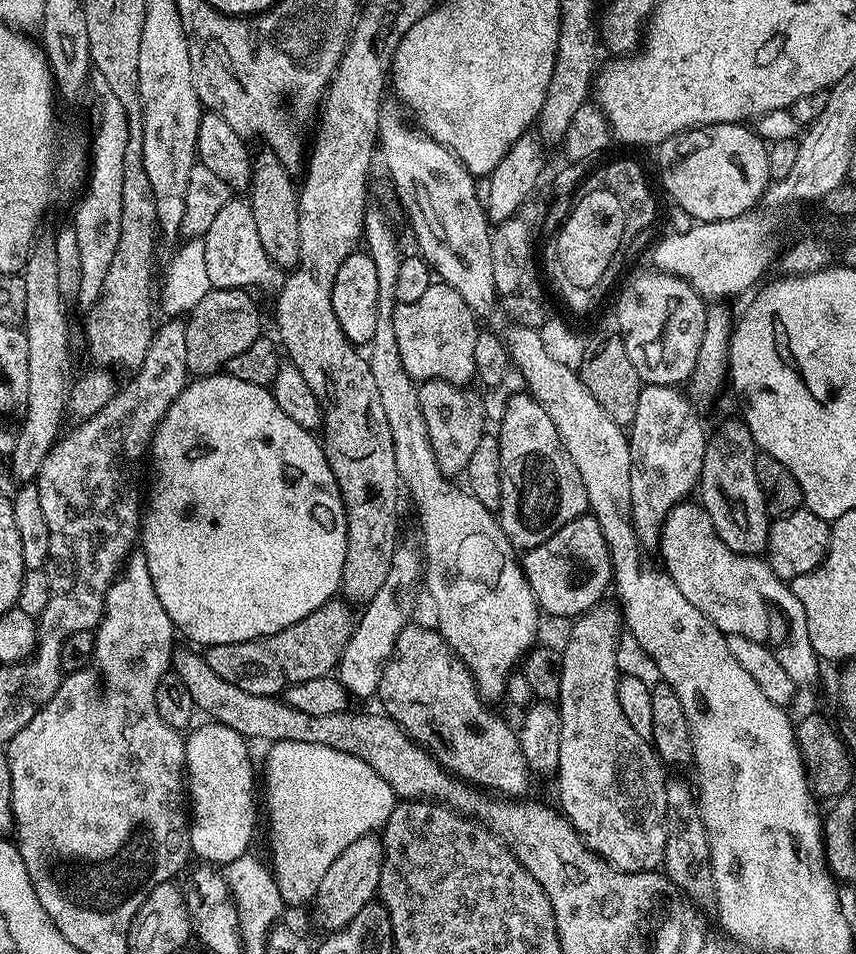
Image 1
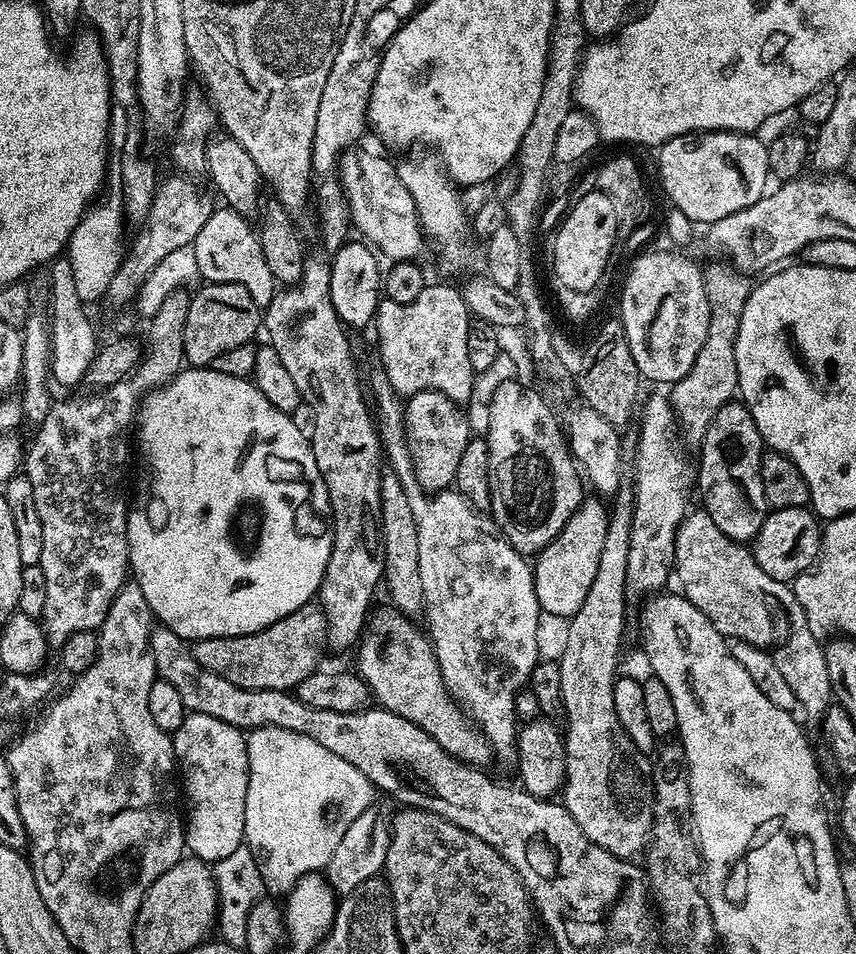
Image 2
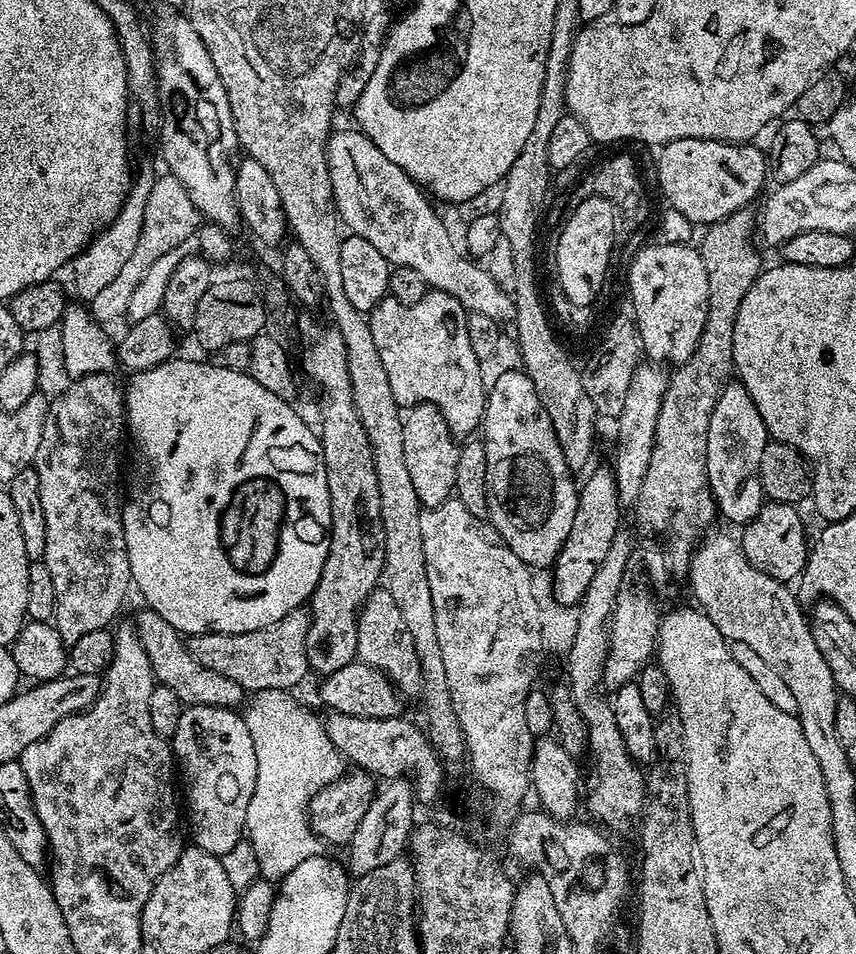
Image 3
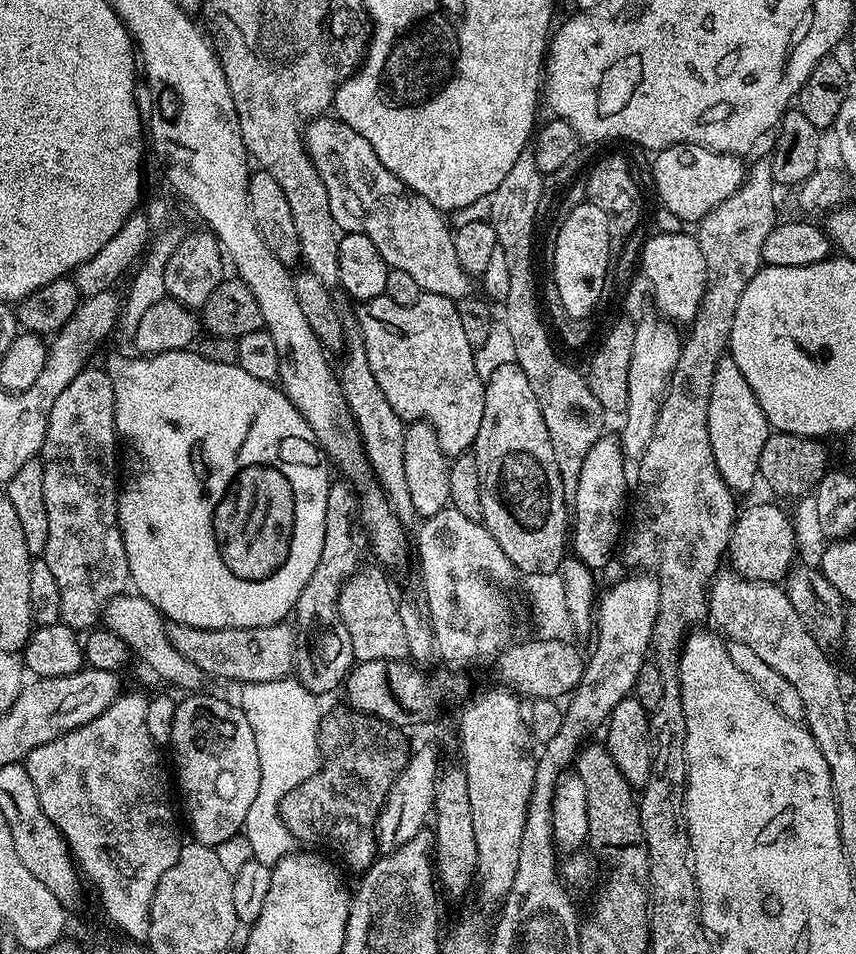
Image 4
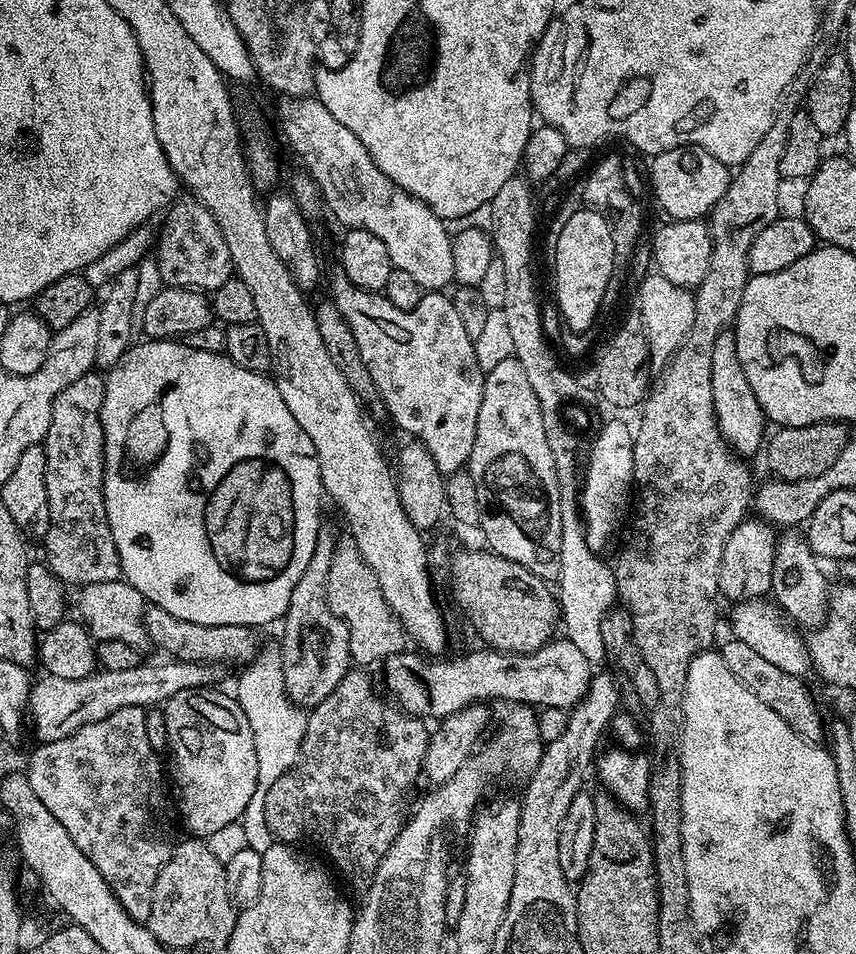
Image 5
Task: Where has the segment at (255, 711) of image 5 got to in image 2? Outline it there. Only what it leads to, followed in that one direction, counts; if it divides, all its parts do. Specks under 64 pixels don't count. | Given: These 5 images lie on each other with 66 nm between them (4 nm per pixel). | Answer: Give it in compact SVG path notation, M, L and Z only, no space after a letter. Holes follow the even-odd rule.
M262 727L249 731L248 782L246 794L246 822L244 839L257 860L257 868L263 877L265 891L274 896L286 896L306 875L327 869L341 843L345 827L332 824L326 810L332 806L342 808L343 823L349 824L367 813L378 790L356 766L327 750L326 746L301 732L282 730L280 727Z

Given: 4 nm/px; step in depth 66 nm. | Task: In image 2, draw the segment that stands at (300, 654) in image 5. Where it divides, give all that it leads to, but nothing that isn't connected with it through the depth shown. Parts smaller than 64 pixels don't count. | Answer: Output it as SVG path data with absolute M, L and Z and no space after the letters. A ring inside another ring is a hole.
M315 255L309 257L307 266L303 268L302 280L275 295L262 316L265 333L268 332L270 338L269 345L289 371L294 386L298 386L301 401L312 407L312 420L316 423L312 432L310 428L310 439L314 458L318 462L318 470L326 482L334 525L330 562L326 566L324 581L320 584L318 593L319 607L324 609L324 617L328 620L326 644L329 649L355 646L356 639L366 632L366 621L370 616L368 607L372 604L372 595L385 579L384 534L380 511L382 482L386 473L386 451L382 443L381 429L378 427L373 405L371 408L367 398L364 397L364 384L348 340L349 333L337 311L334 310L333 299L330 298L331 273L332 265L327 257L325 259Z

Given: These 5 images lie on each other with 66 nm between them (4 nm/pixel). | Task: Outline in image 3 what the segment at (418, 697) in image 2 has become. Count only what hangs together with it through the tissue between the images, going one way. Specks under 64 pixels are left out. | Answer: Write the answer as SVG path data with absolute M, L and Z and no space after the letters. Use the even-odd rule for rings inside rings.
M377 586L366 598L356 617L358 626L358 646L356 654L359 663L374 666L383 672L401 693L415 693L420 686L420 668L418 656L415 654L414 642L406 630L402 613L398 610L397 603L391 597L388 589Z

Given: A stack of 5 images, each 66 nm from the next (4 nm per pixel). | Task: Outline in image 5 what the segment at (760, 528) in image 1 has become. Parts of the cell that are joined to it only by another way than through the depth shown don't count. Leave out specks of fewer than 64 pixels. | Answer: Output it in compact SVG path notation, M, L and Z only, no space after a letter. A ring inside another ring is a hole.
M725 330L718 334L718 339L714 342L710 358L710 390L714 394L716 426L729 448L744 458L754 455L759 448L761 451L766 440L766 417L758 398L754 398L754 390L746 379L746 370L742 370L742 361L738 359L735 331Z

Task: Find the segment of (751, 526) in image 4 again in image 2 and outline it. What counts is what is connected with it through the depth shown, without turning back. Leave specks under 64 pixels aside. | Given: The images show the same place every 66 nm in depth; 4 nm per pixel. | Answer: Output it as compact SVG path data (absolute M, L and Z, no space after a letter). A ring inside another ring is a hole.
M778 508L769 511L764 517L762 526L758 530L756 539L751 541L752 557L770 574L770 578L791 582L808 571L820 555L821 521L817 513L803 508Z

